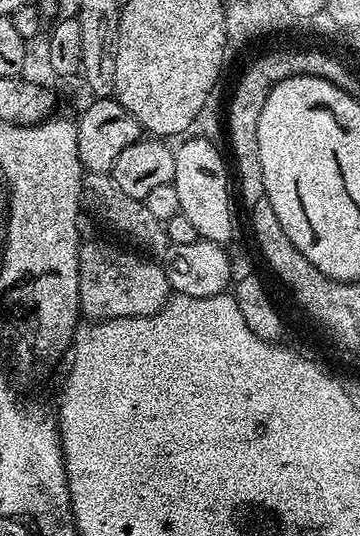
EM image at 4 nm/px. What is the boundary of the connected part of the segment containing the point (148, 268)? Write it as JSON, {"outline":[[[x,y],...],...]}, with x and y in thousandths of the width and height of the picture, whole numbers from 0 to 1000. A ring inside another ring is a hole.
{"outline":[[[306,453],[225,455],[217,472],[217,576],[242,597],[353,595],[369,588],[431,588],[475,556],[478,545],[467,532],[467,517],[456,509],[447,489],[392,483],[369,476],[369,466],[336,468]]]}

